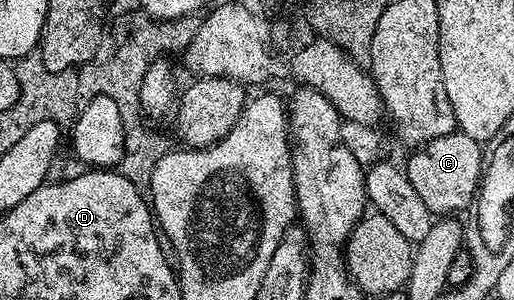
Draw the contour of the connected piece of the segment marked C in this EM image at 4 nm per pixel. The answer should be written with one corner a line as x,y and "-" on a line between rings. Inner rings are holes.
462,131
451,132
442,138
417,147
406,163
410,186
422,197
422,202
434,214
460,214
476,199
480,175
484,169
484,149
481,141
470,138

